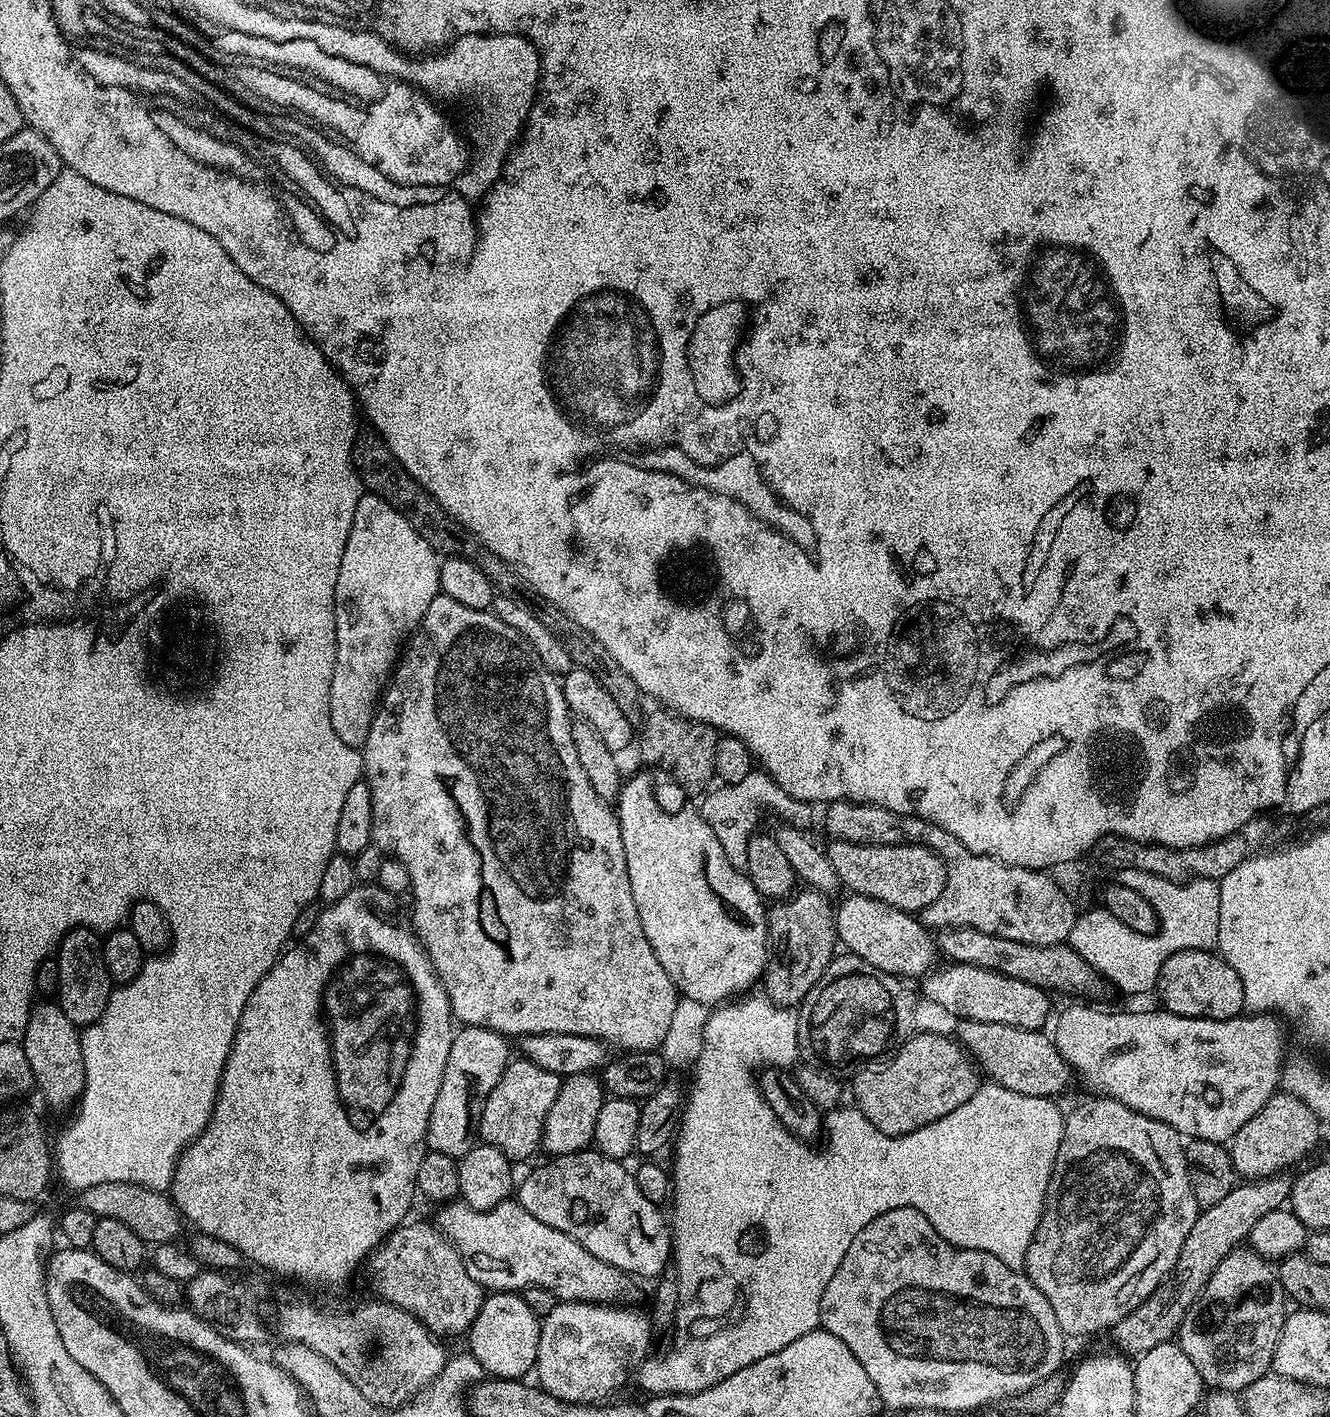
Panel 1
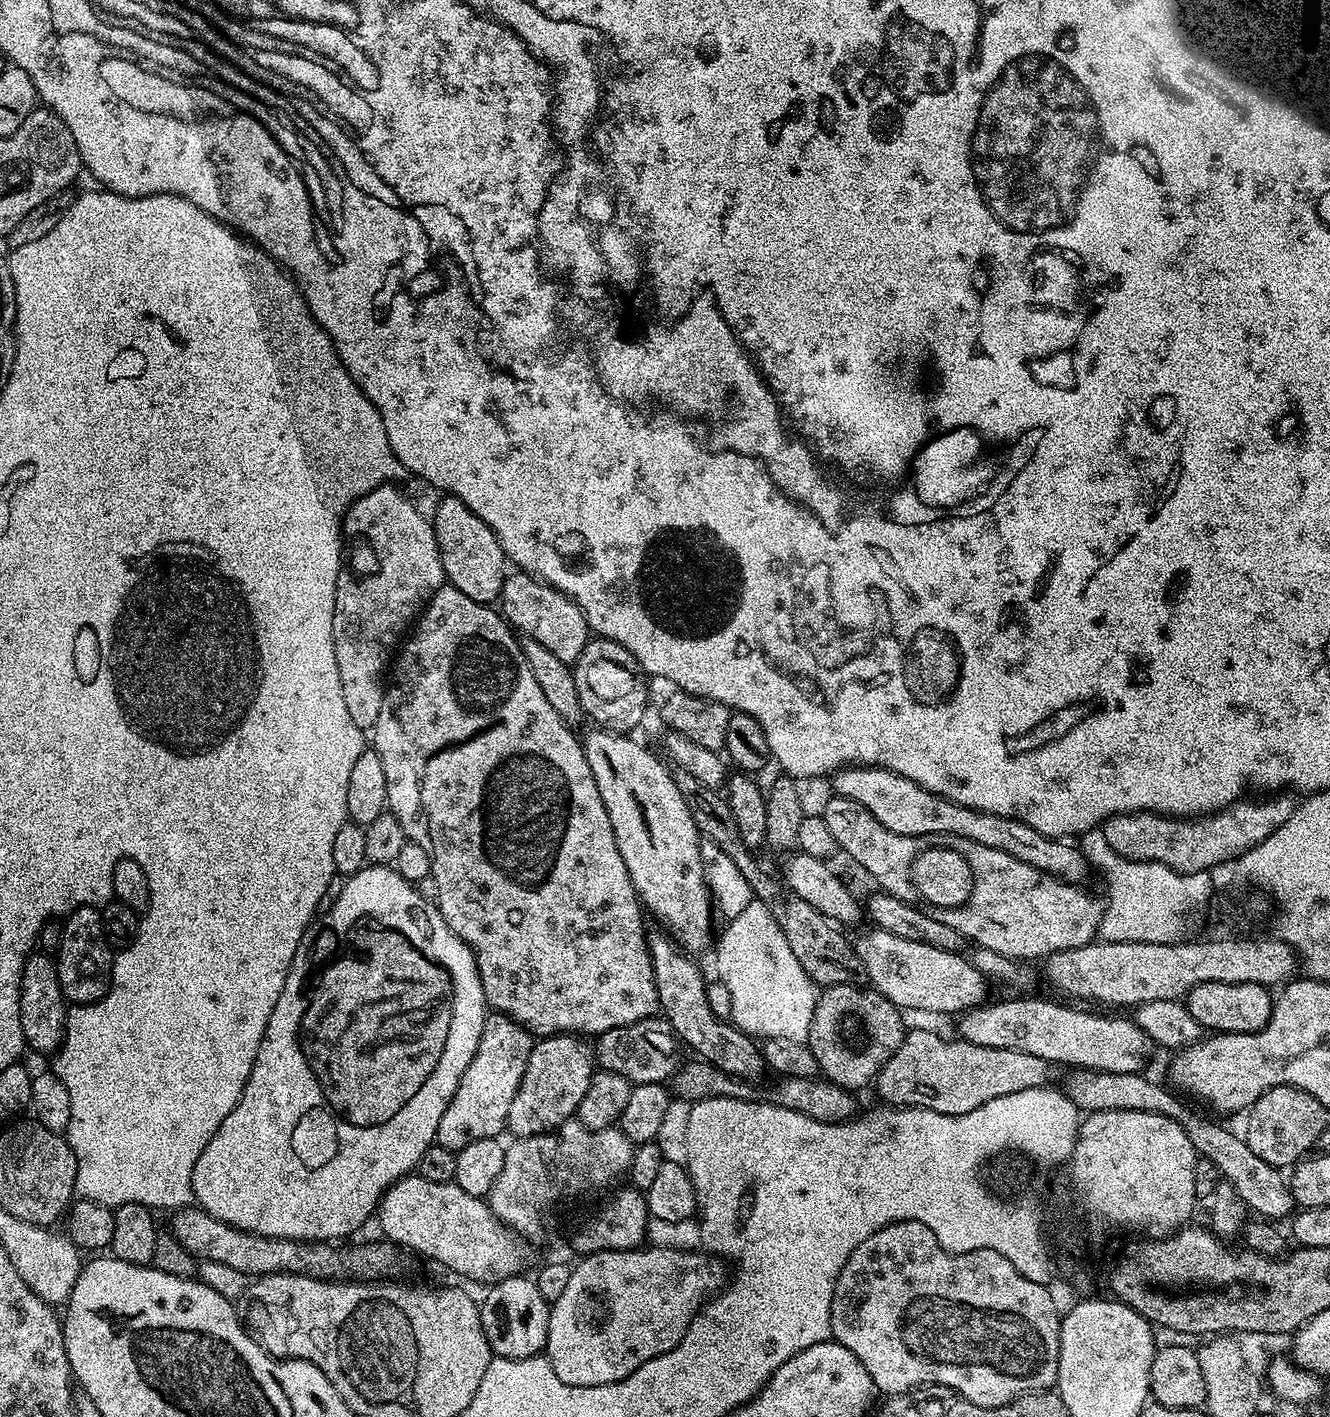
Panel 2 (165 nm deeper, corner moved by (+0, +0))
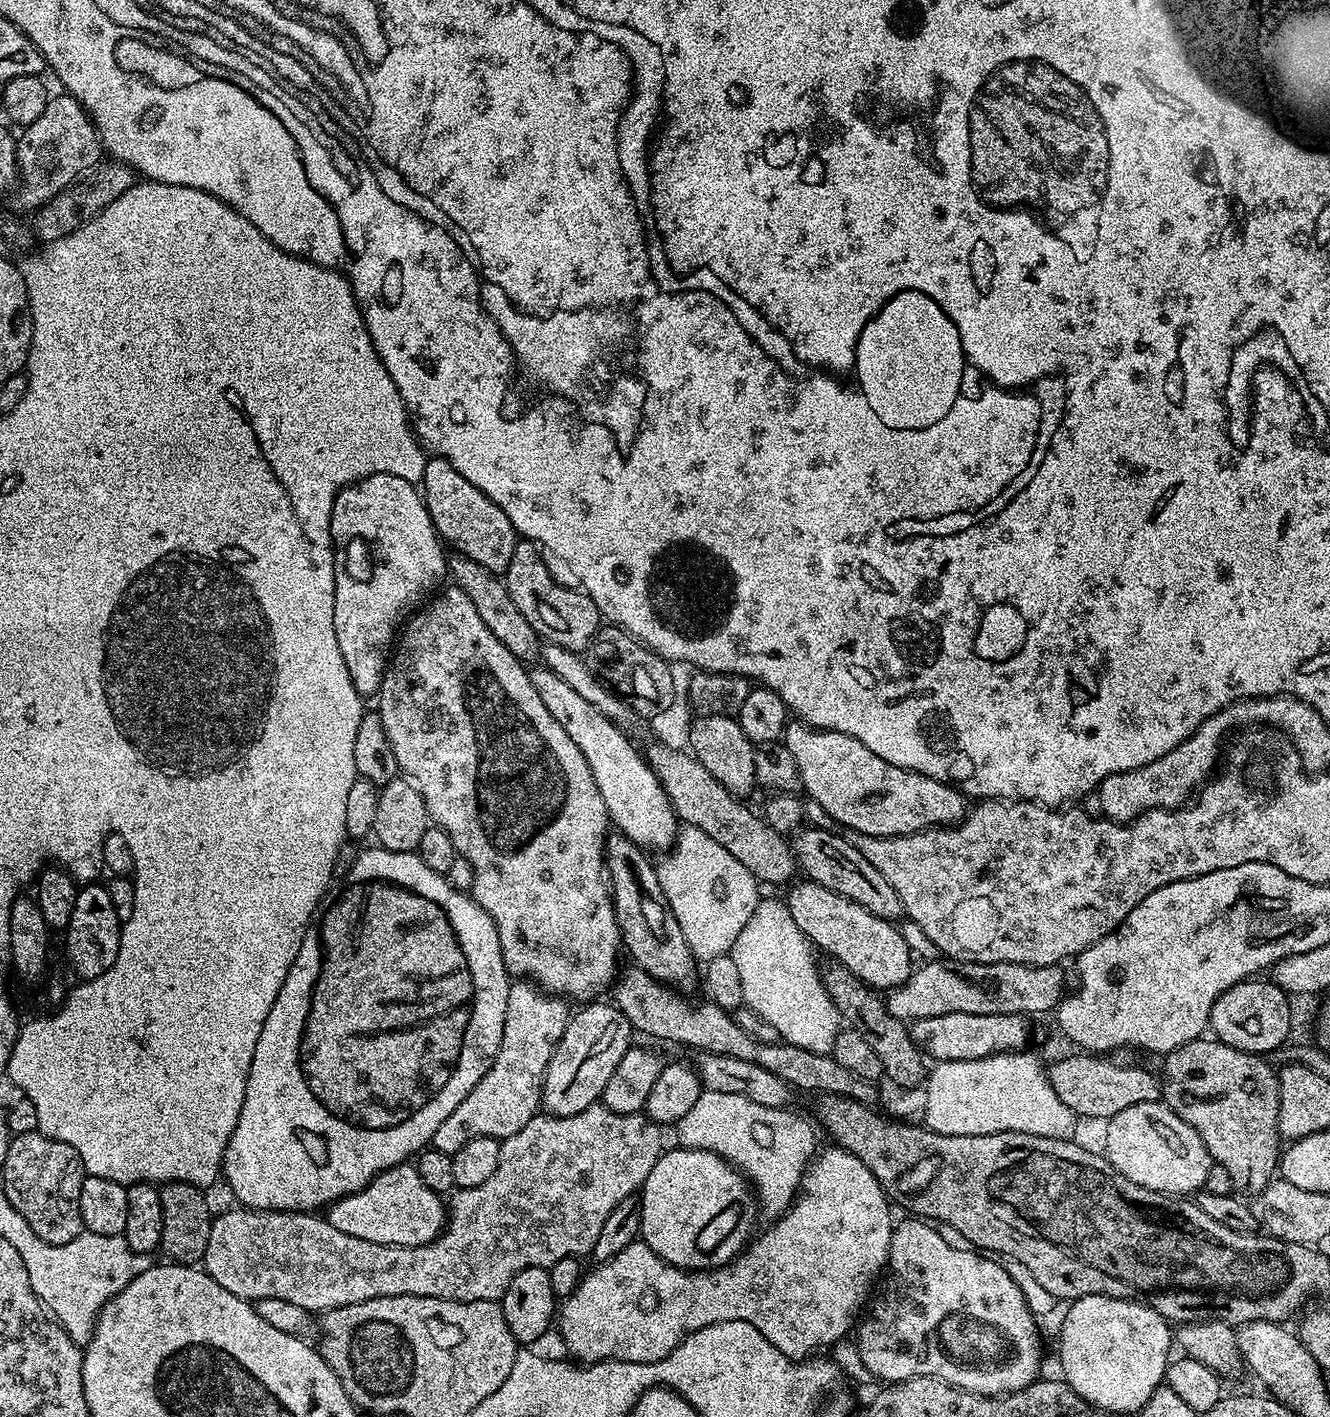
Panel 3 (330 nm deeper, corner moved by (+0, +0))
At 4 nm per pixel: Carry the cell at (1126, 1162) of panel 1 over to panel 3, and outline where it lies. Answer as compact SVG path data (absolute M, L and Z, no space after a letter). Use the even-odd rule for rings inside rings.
M1160 1100L1138 1102L1126 1110L1114 1114L1107 1121L1108 1133L1104 1136L1104 1148L1109 1162L1121 1176L1146 1186L1146 1190L1162 1192L1177 1198L1196 1194L1204 1188L1207 1174L1214 1163L1200 1135L1174 1110Z

